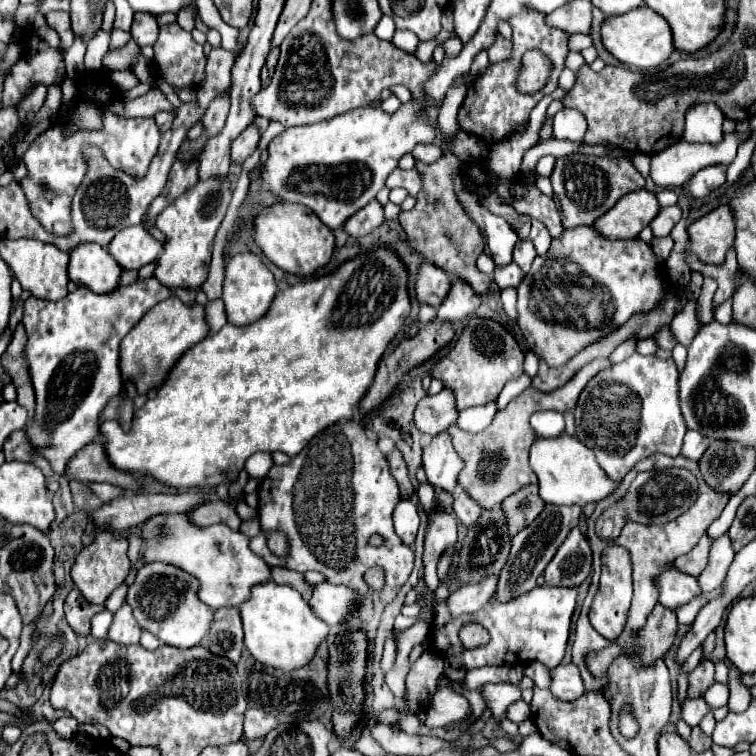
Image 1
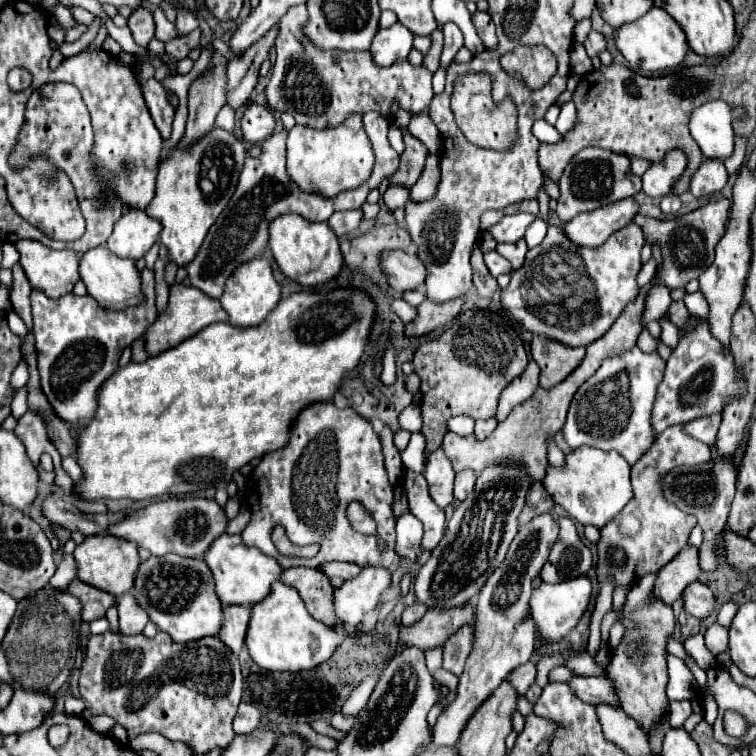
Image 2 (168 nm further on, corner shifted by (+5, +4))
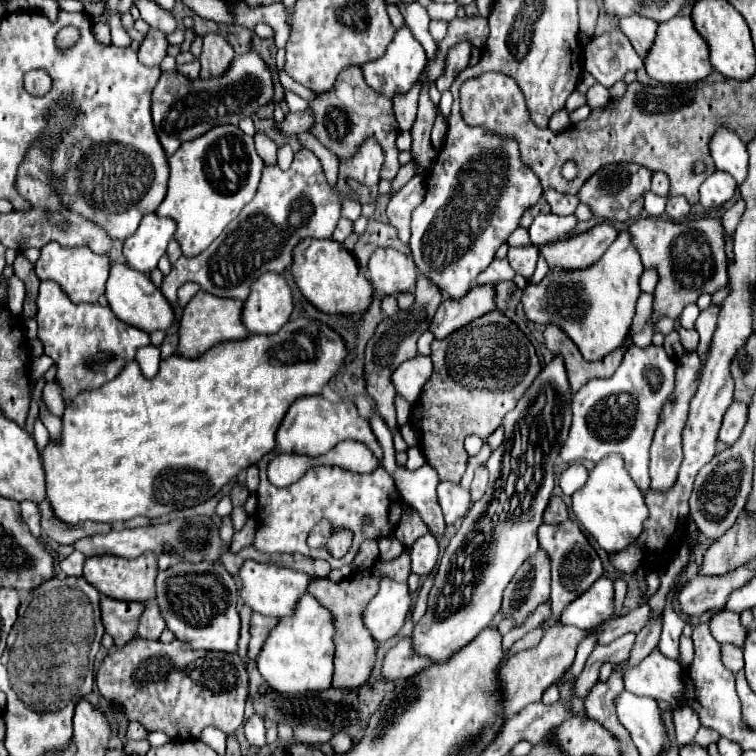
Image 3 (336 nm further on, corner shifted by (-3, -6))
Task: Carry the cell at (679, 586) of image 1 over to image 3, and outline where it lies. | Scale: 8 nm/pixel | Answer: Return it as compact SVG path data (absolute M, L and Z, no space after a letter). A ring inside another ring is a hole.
M728 611L714 613L712 621L710 621L710 629L718 643L732 643L736 647L742 647L746 635L748 635L748 629L742 627L742 623L740 623L740 615L728 613Z

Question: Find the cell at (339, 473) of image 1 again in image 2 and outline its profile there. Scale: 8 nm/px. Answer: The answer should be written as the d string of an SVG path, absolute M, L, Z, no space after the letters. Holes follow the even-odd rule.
M314 403L304 409L292 429L290 443L280 451L266 453L262 463L248 475L246 495L252 521L242 531L242 539L248 547L258 547L262 553L274 557L282 569L298 565L316 569L330 561L382 565L390 573L398 569L400 555L396 553L396 517L392 511L394 489L386 477L380 439L372 425L354 409L338 409L334 403ZM352 501L362 503L366 513L376 521L374 535L362 535L352 529L346 517L346 507ZM276 523L286 529L290 541L296 545L318 543L318 555L312 559L282 557L270 541ZM378 539L388 543L384 553L376 547Z

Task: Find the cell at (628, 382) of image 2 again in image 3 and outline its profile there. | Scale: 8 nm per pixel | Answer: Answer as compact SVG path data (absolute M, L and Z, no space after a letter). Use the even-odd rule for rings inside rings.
M632 345L612 377L592 379L574 395L572 427L566 443L562 445L560 459L564 463L572 463L578 459L598 463L610 453L620 453L632 481L638 485L638 489L642 489L642 493L646 493L650 487L650 443L658 427L662 407L674 391L674 371L676 361L668 357L664 347Z

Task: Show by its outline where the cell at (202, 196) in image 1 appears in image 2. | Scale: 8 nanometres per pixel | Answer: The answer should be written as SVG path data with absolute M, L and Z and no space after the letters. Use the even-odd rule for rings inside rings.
M212 129L192 149L184 153L172 149L168 161L160 165L156 195L146 207L146 213L162 223L160 243L166 247L170 261L178 267L186 267L198 255L208 229L214 225L236 189L244 157L244 143L232 131Z

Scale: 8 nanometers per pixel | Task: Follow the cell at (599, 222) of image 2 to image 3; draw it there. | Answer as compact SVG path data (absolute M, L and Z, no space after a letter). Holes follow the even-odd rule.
M600 223L586 233L540 247L540 255L550 269L582 269L594 265L612 245L618 231L610 223Z

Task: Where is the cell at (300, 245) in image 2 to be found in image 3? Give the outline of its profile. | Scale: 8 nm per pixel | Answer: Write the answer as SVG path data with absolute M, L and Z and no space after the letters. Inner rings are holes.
M306 239L306 243L300 243L294 249L292 275L304 297L322 313L354 317L366 313L374 301L372 283L364 277L352 253L334 239Z

